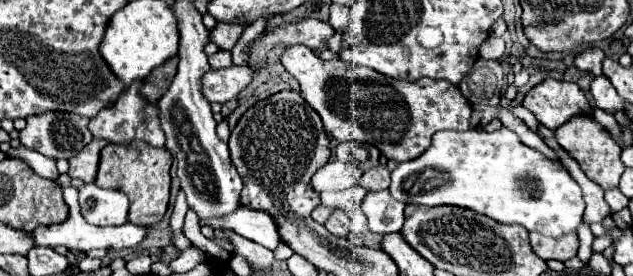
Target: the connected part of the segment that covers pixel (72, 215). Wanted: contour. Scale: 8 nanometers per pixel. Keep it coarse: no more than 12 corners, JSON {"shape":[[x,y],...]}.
{"shape":[[62,187],[69,218],[37,226],[35,246],[129,248],[147,236],[145,226],[93,226],[85,222],[78,190]]}

